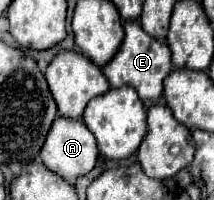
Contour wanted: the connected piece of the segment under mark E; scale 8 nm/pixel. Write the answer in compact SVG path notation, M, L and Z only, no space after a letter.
M126 21L124 23L126 37L114 55L114 59L102 69L106 77L110 79L110 87L124 87L130 85L138 91L140 99L158 99L162 93L162 81L164 77L172 71L172 53L170 47L164 41L152 39L136 21Z

